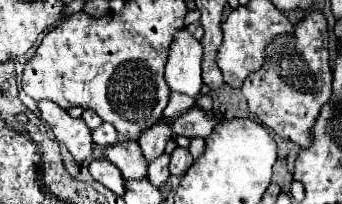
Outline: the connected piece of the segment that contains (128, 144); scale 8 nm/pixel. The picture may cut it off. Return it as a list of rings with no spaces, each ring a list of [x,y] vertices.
[[[136,140],[118,142],[110,148],[106,148],[104,160],[114,164],[126,180],[130,180],[130,178],[134,180],[136,178],[136,164],[144,164],[144,160],[140,158],[140,146],[136,144]]]

